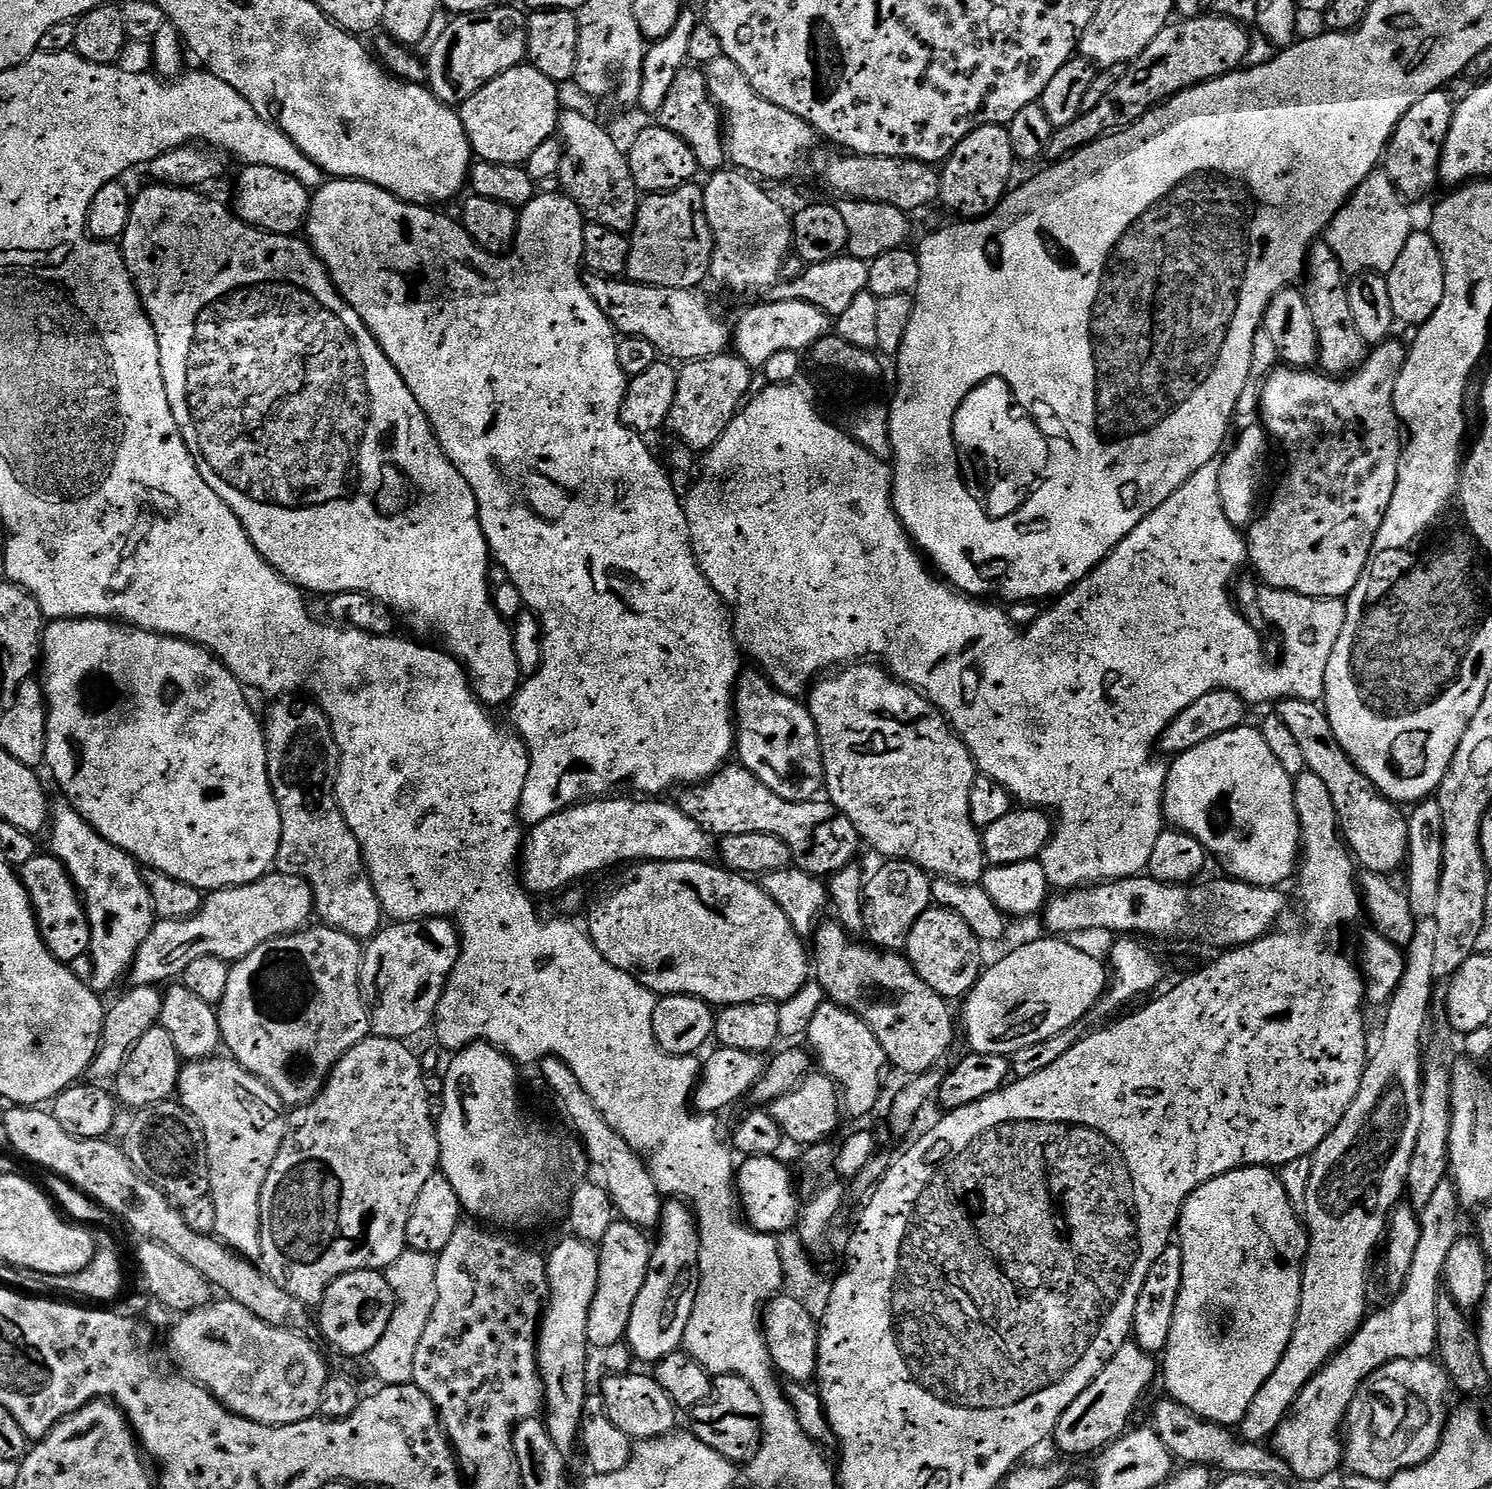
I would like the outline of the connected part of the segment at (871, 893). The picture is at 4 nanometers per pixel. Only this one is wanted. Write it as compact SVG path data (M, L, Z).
M885 859L881 863L866 886L862 905L867 939L875 947L890 952L900 952L905 947L915 923L933 907L932 881L929 873L908 860Z

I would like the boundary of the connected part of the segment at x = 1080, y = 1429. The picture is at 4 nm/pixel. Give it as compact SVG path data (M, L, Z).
M1129 1342L1117 1350L1114 1358L1110 1358L1108 1365L1099 1372L1094 1378L1094 1382L1090 1382L1090 1386L1086 1386L1086 1390L1082 1390L1082 1394L1078 1394L1078 1398L1068 1407L1062 1414L1062 1418L1056 1424L1054 1433L1054 1441L1068 1456L1084 1456L1087 1452L1092 1454L1099 1453L1105 1449L1113 1440L1119 1439L1124 1433L1129 1431L1132 1423L1132 1415L1136 1412L1136 1407L1140 1404L1140 1399L1144 1396L1144 1391L1152 1384L1152 1379L1157 1379L1158 1364L1156 1364L1151 1355L1143 1352L1135 1342Z

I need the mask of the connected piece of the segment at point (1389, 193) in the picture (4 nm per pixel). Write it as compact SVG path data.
M1375 169L1363 180L1332 219L1326 232L1326 243L1331 246L1345 275L1373 273L1386 276L1393 269L1412 233L1407 208L1409 209L1383 169Z

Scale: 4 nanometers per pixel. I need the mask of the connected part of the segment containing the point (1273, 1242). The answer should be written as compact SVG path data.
M1268 1166L1242 1167L1210 1178L1210 1182L1198 1186L1198 1190L1190 1193L1188 1201L1184 1203L1184 1209L1180 1212L1178 1247L1182 1250L1182 1286L1178 1290L1178 1306L1174 1306L1174 1326L1170 1326L1168 1347L1162 1353L1162 1359L1164 1359L1164 1364L1162 1360L1162 1380L1164 1376L1164 1384L1168 1387L1167 1395L1171 1399L1212 1424L1236 1426L1241 1423L1250 1410L1255 1396L1274 1374L1282 1354L1288 1349L1288 1343L1300 1313L1300 1291L1304 1277L1302 1265L1304 1257L1308 1254L1308 1233L1305 1221L1298 1215L1297 1205L1296 1208L1292 1205L1283 1182L1272 1172L1275 1171Z

